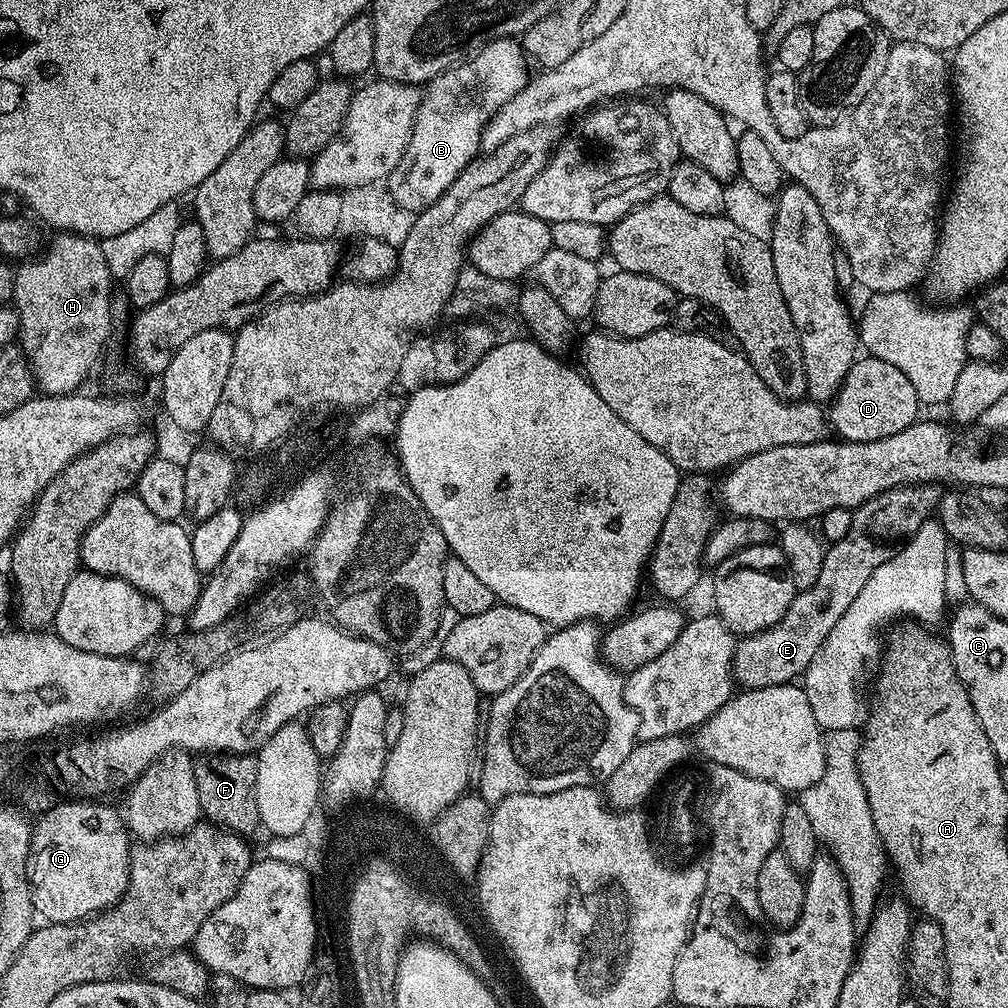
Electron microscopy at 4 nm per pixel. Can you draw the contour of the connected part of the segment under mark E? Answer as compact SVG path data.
M845 538L839 543L833 543L825 551L824 565L814 587L797 591L788 613L772 628L754 636L743 637L733 647L732 679L741 689L791 684L803 677L814 654L818 654L826 634L834 630L834 622L842 618L858 590L862 590L864 581L870 578L873 565L881 559L881 545L871 539L863 539Z

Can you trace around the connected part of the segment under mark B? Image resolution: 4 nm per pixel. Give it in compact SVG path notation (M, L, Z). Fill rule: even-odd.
M491 39L476 51L480 50L469 60L453 68L452 65L445 67L443 72L427 81L416 108L416 119L412 122L412 137L404 147L402 158L390 173L391 197L401 208L423 210L433 204L473 163L477 155L476 146L478 148L482 142L485 124L528 83L530 72L524 69L524 50L515 39Z

